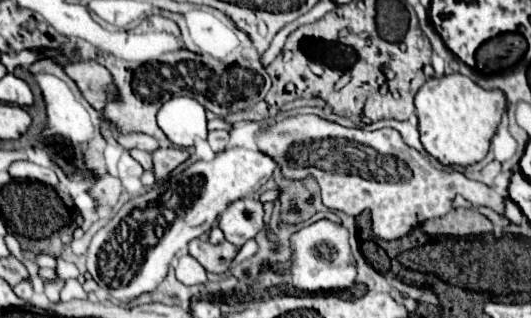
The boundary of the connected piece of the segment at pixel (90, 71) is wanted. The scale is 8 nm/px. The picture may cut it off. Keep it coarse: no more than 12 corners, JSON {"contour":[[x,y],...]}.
{"contour":[[97,61],[65,67],[95,111],[103,111],[107,95],[117,95],[113,75]]}

